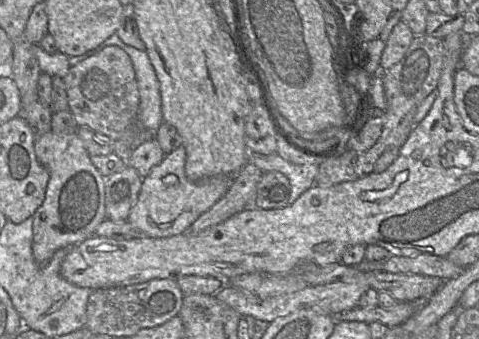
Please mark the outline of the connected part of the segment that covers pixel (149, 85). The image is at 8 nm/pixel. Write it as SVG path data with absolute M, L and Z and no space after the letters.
M115 33L98 47L83 55L68 57L68 62L70 66L74 66L108 46L117 46L125 51L130 57L135 71L140 96L138 125L141 127L141 130L155 133L163 122L162 101L160 84L146 51L140 51L126 45Z

